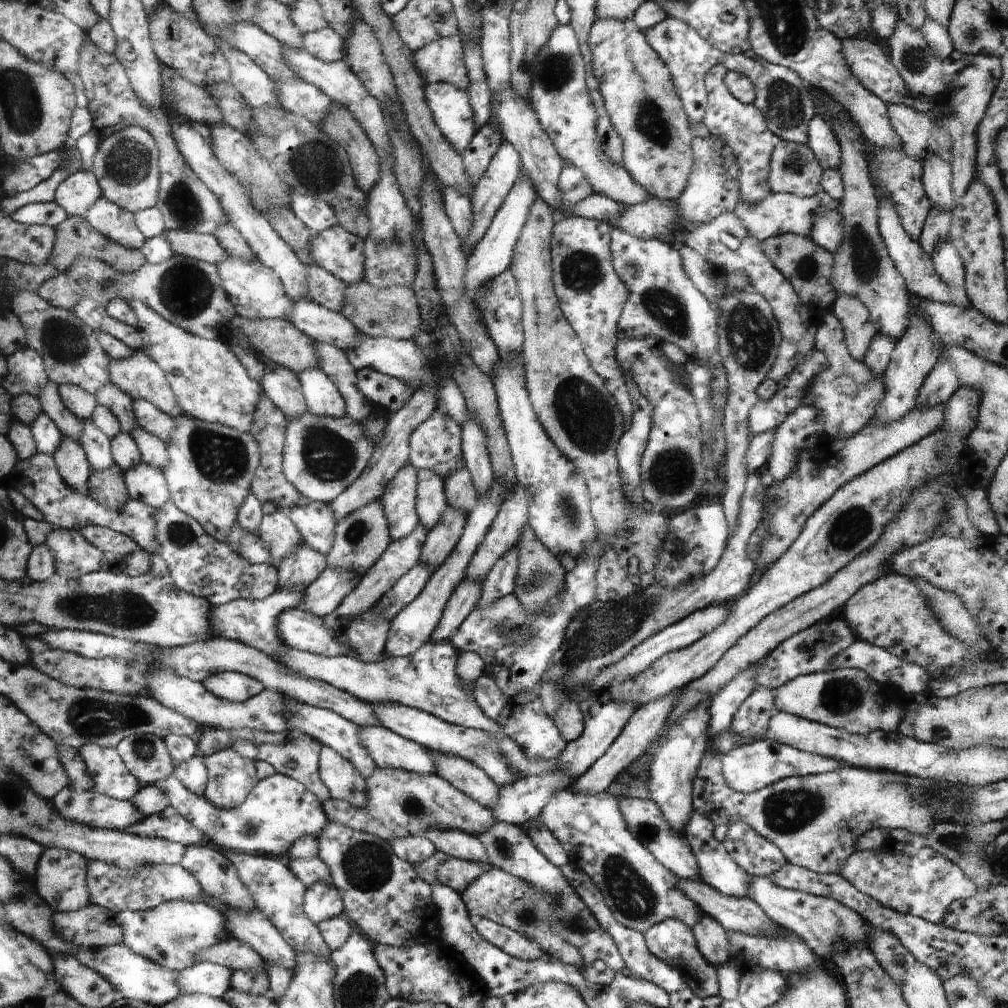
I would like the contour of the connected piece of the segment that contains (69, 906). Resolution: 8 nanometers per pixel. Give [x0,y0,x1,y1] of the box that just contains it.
[35,846,94,912]

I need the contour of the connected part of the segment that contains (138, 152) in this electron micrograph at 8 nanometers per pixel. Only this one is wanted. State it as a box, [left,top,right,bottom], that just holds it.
[92,126,161,213]

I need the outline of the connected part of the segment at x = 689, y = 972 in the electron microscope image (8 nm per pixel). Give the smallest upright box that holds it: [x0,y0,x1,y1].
[645,918,720,998]

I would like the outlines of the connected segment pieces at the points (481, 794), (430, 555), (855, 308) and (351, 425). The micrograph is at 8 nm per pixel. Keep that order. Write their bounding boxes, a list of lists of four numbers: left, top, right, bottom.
[[434,752,501,806],[417,506,467,570],[830,294,878,362],[284,411,376,504]]

